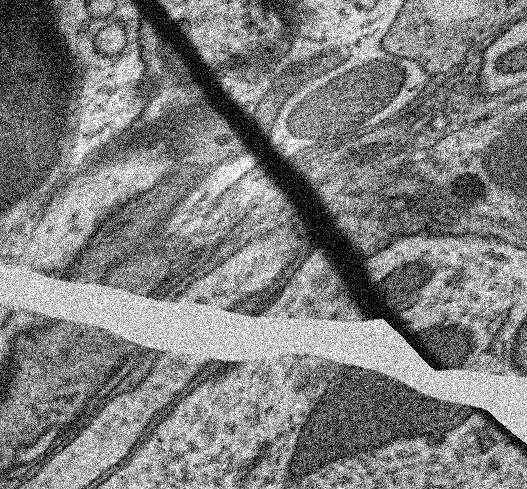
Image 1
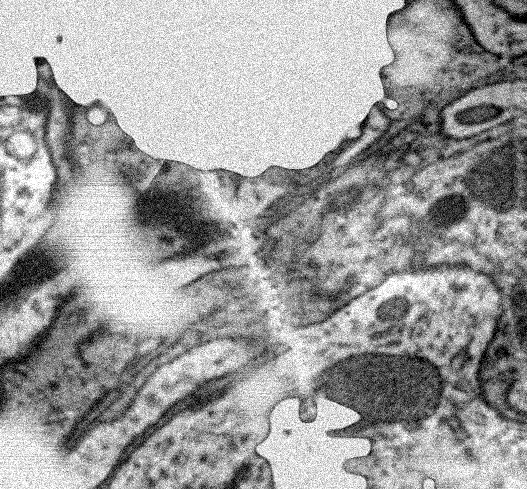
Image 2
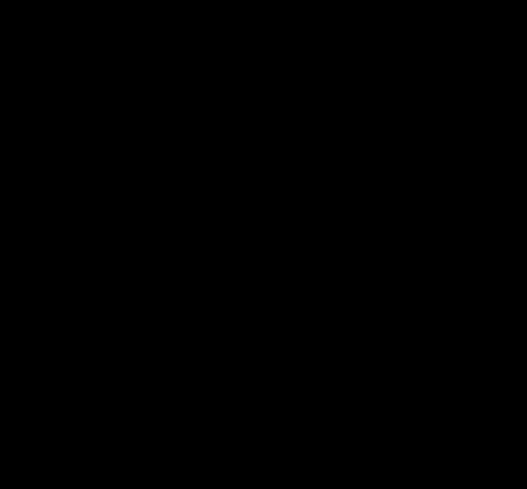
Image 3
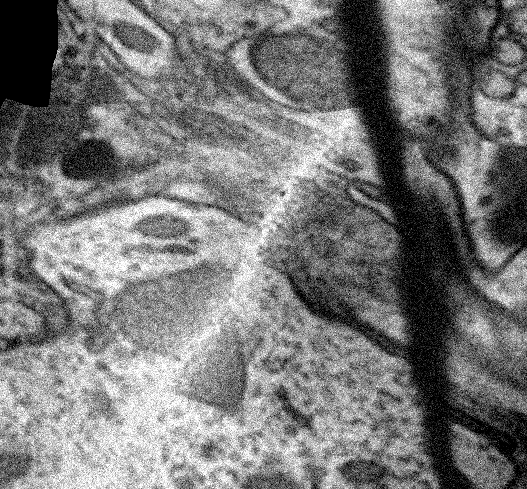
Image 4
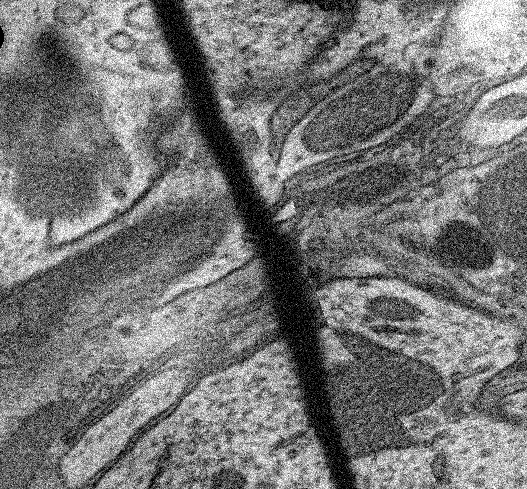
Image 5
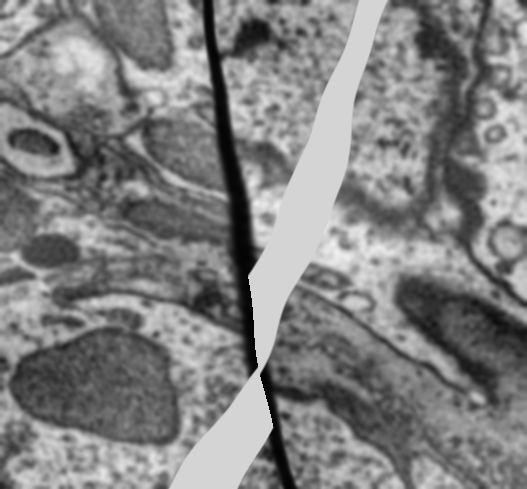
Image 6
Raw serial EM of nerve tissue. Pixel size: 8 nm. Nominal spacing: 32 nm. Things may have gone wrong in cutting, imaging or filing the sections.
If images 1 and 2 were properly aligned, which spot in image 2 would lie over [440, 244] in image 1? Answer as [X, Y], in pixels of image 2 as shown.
[417, 278]

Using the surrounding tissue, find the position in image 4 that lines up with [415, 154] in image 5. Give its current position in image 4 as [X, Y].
[223, 101]

